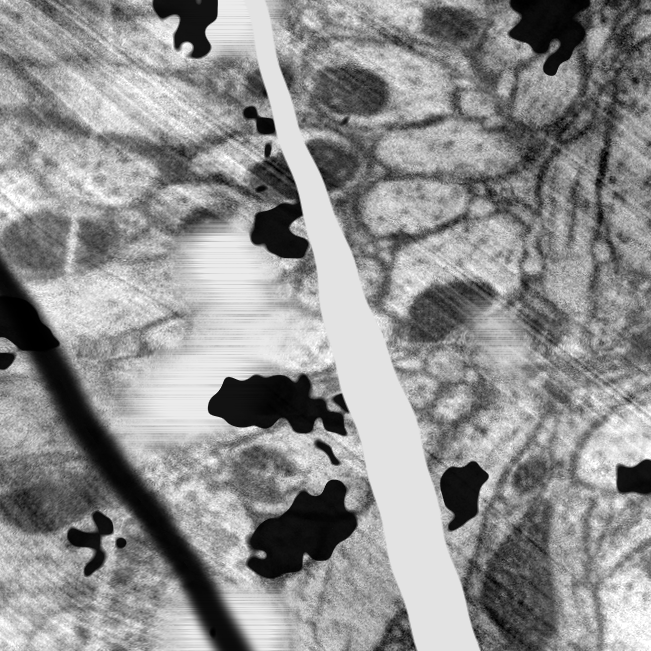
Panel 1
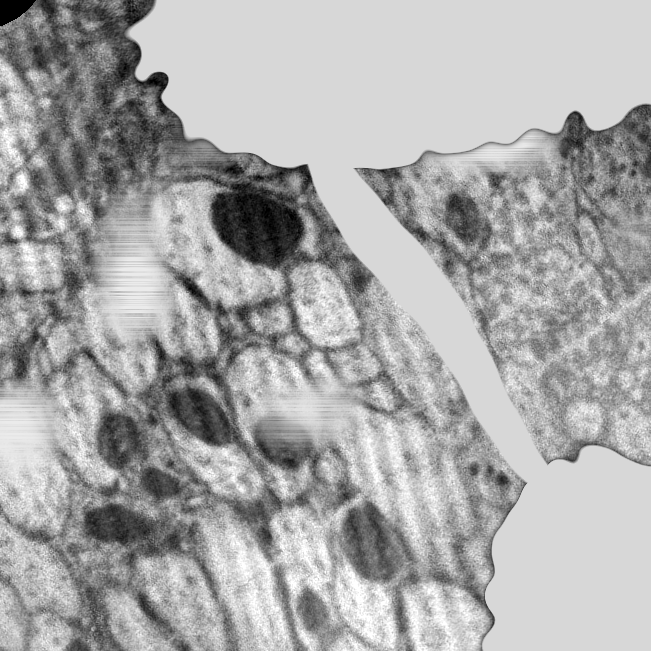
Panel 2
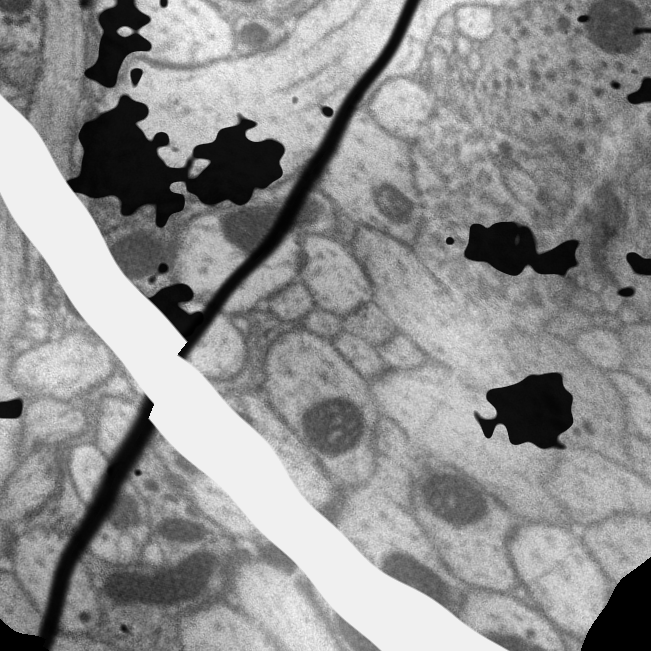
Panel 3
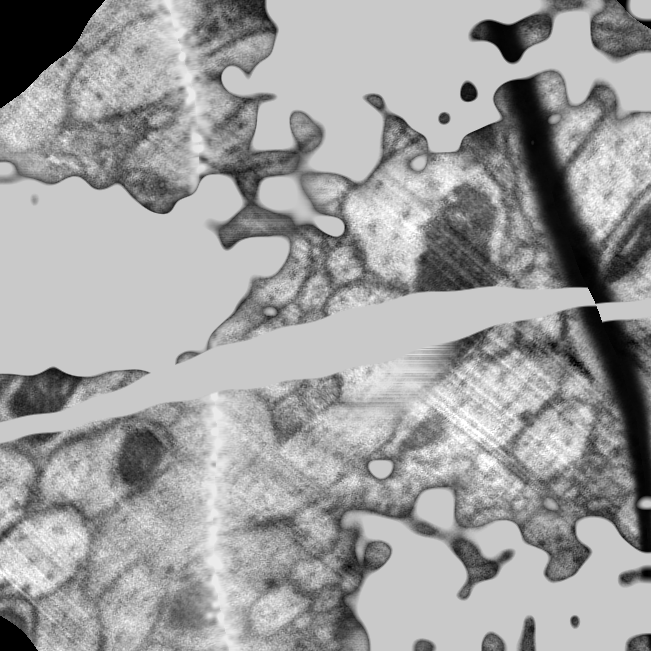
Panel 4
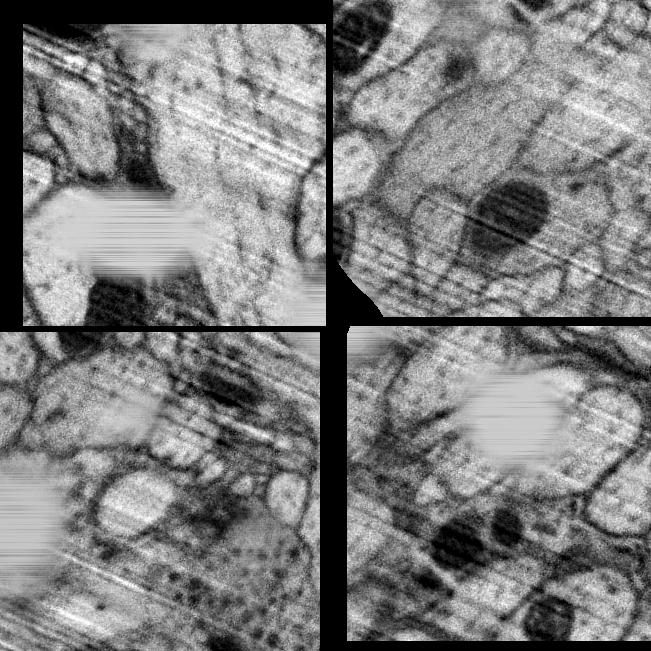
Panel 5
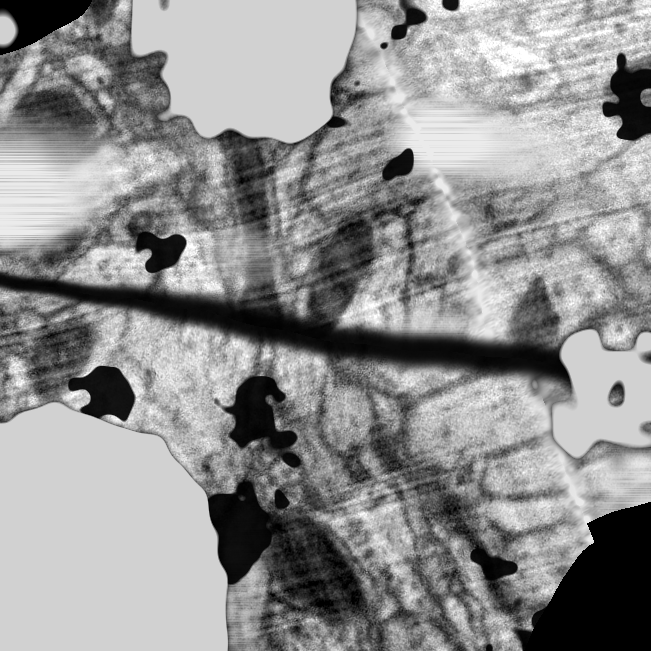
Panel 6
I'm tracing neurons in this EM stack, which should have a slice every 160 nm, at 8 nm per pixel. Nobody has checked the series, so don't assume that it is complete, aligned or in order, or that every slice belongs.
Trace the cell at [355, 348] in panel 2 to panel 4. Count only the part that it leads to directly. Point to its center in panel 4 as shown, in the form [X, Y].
[322, 387]

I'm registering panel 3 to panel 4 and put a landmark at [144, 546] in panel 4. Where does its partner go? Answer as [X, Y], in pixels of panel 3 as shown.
[557, 496]

